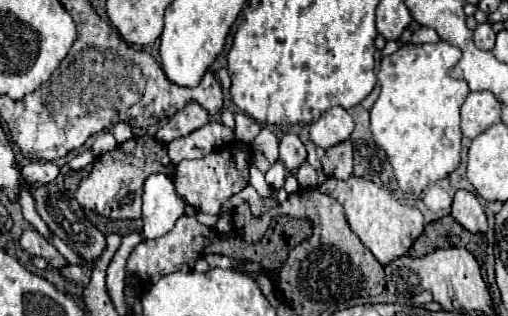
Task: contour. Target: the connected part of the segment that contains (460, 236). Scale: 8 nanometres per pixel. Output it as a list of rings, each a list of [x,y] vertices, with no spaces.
[[[451,216],[427,224],[425,232],[411,246],[409,256],[421,258],[437,248],[449,248],[449,246],[465,248],[479,260],[479,264],[485,262],[485,252],[481,254],[481,250],[477,248],[477,234],[471,234],[465,228],[461,228],[461,224],[457,224]]]

